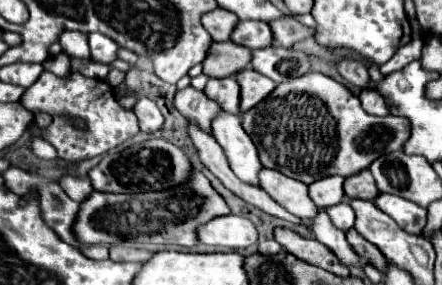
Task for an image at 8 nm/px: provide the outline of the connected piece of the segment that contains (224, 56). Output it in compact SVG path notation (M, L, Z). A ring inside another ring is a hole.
M212 42L208 54L202 62L202 72L210 78L226 78L234 72L240 72L250 62L250 48L234 42Z

